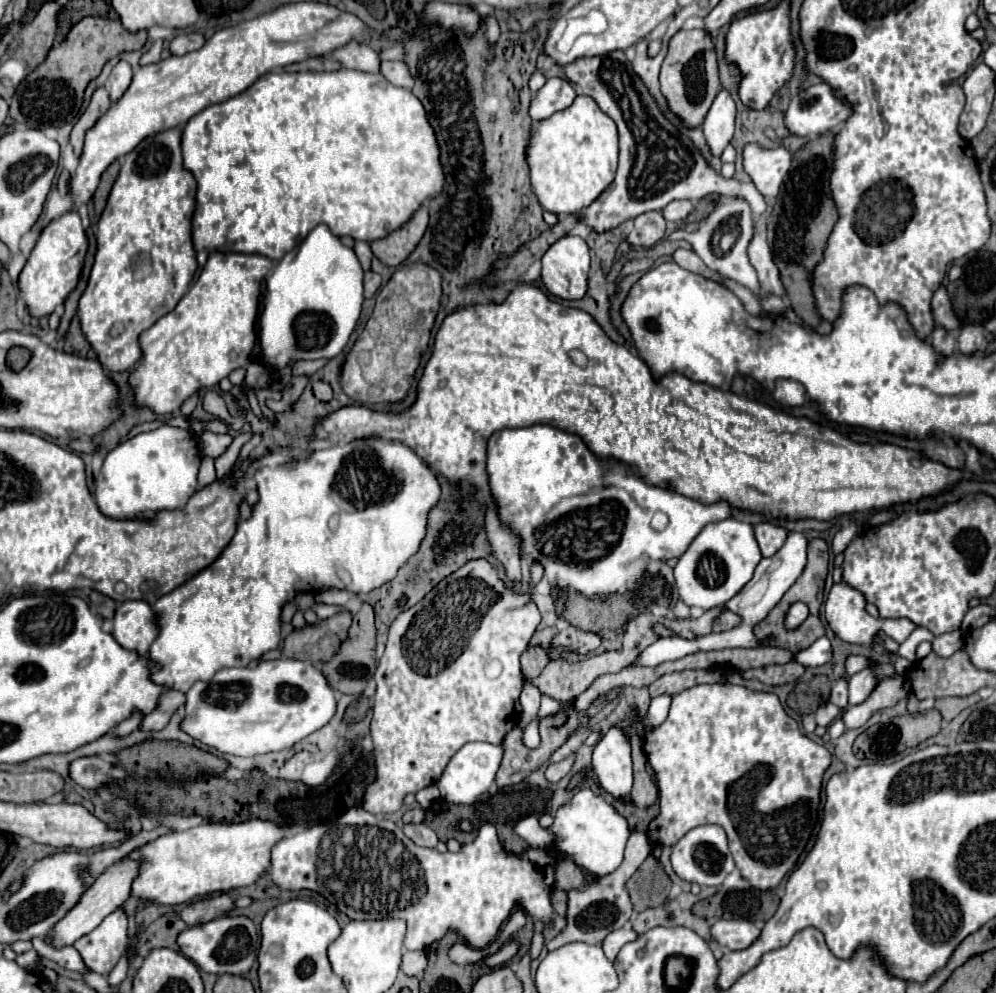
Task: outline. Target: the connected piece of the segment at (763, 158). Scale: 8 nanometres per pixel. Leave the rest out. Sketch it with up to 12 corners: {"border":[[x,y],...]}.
{"border":[[748,142],[744,172],[764,196],[778,196],[792,154]]}

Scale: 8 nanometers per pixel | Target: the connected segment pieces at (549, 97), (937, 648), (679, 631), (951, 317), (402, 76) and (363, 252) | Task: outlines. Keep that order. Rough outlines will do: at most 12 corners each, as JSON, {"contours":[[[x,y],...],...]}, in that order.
{"contours":[[[564,78],[548,82],[530,98],[530,118],[544,120],[574,102]],[[964,634],[936,636],[932,648],[948,658],[964,646]],[[724,606],[706,610],[700,618],[664,620],[682,638],[712,632],[712,622]],[[944,286],[934,292],[932,314],[938,326],[960,326]],[[382,62],[380,74],[394,86],[414,86],[404,62]],[[356,242],[354,252],[368,272],[372,250],[368,242]]]}

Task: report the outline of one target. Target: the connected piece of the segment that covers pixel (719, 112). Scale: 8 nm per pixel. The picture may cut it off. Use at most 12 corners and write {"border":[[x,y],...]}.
{"border":[[720,90],[706,118],[704,136],[714,156],[730,144],[736,102]]}

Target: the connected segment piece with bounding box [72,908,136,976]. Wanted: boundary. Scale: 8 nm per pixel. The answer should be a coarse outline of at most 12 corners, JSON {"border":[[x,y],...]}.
{"border":[[122,908],[72,946],[84,964],[110,974],[126,952],[128,918]]}

